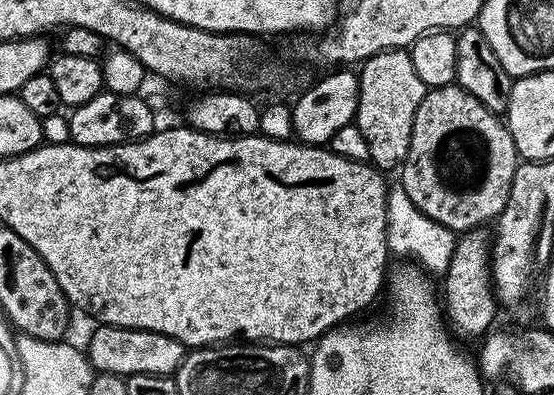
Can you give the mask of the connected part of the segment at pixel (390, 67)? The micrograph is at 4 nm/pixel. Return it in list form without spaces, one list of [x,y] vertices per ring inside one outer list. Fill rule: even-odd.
[[[406,49],[386,50],[362,63],[359,107],[354,125],[359,126],[365,140],[369,140],[371,162],[376,167],[382,162],[391,162],[396,168],[402,167],[409,156],[413,116],[417,116],[417,108],[421,108],[421,100],[428,89],[421,76],[417,76],[417,68],[413,68],[413,60]]]

